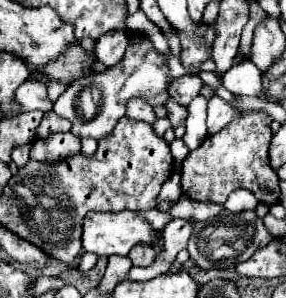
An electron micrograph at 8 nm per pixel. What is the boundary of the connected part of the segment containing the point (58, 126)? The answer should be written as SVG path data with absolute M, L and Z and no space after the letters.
M50 110L50 112L46 112L46 114L44 114L44 118L42 118L42 124L40 124L40 128L38 128L36 138L48 136L48 134L52 134L52 132L70 132L70 128L72 128L70 120L60 118L56 112L52 112L52 110Z

